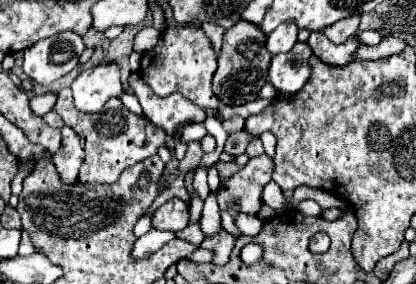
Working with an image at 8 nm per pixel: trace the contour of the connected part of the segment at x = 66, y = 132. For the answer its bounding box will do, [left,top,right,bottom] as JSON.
[52,127,84,185]

